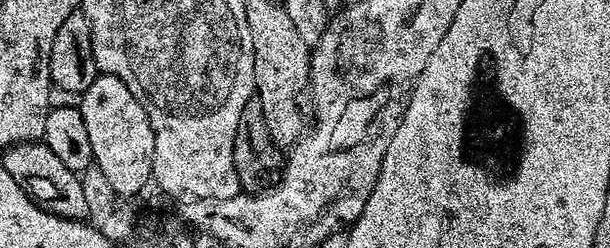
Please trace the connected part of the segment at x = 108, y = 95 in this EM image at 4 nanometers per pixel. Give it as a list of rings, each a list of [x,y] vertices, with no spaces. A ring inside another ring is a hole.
[[[100,73],[86,87],[86,91],[80,94],[79,111],[82,120],[86,122],[86,131],[90,134],[90,151],[94,164],[100,168],[102,175],[106,175],[106,180],[110,182],[110,187],[122,199],[132,199],[135,193],[143,191],[152,181],[152,168],[154,167],[154,127],[150,127],[150,119],[146,111],[142,111],[142,103],[130,95],[130,87],[122,83],[109,73]]]

